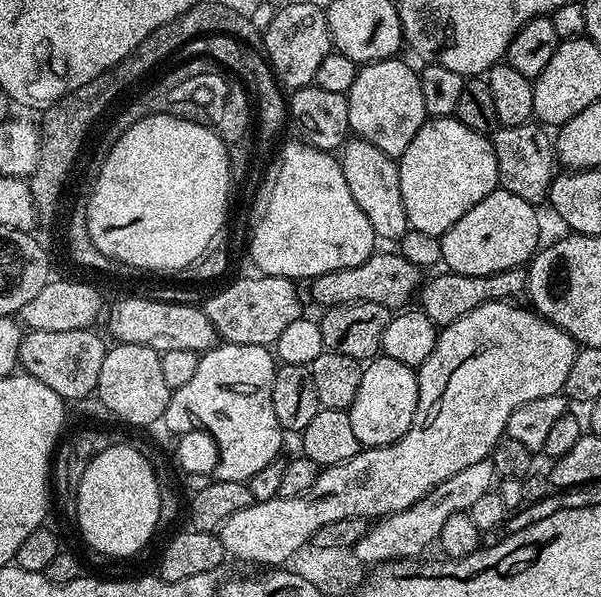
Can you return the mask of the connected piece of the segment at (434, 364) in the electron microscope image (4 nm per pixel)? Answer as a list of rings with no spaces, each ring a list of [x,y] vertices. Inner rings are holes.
[[[509,300],[504,301],[489,301],[488,303],[484,303],[480,307],[476,307],[476,311],[468,311],[468,315],[464,315],[460,319],[456,319],[456,323],[452,323],[451,325],[445,326],[439,332],[438,338],[436,339],[436,347],[432,351],[432,355],[428,355],[428,359],[424,359],[424,363],[420,366],[417,366],[416,372],[418,374],[418,406],[416,407],[416,415],[414,416],[414,422],[412,423],[412,427],[409,431],[402,436],[399,441],[396,443],[392,443],[391,445],[380,445],[377,447],[366,447],[363,448],[361,453],[357,453],[355,457],[352,459],[348,459],[344,463],[340,463],[339,465],[327,465],[325,468],[319,472],[318,478],[316,479],[316,483],[312,483],[312,487],[308,490],[304,495],[296,495],[295,497],[273,497],[272,499],[268,499],[267,501],[255,501],[254,504],[249,505],[248,507],[244,507],[244,511],[236,511],[236,515],[232,515],[228,518],[225,523],[222,524],[220,530],[220,536],[222,538],[222,542],[224,543],[224,547],[226,548],[227,554],[231,558],[239,557],[242,561],[251,561],[254,565],[262,565],[258,567],[282,567],[287,564],[286,560],[289,559],[293,553],[298,553],[301,551],[305,545],[309,546],[311,542],[313,542],[314,536],[316,535],[316,531],[320,531],[320,527],[328,527],[328,523],[336,523],[337,521],[343,521],[344,519],[348,519],[349,517],[364,517],[367,519],[381,519],[384,517],[389,517],[391,513],[399,513],[400,511],[404,511],[408,507],[412,507],[412,503],[416,503],[421,499],[421,497],[426,497],[430,492],[435,489],[440,483],[444,483],[444,479],[448,479],[452,475],[456,475],[456,471],[464,471],[464,467],[472,467],[472,463],[480,463],[481,461],[487,460],[493,454],[494,448],[498,445],[498,442],[502,440],[505,431],[506,431],[506,420],[510,418],[512,415],[512,411],[516,411],[516,407],[524,407],[524,403],[528,403],[532,399],[544,399],[544,395],[552,395],[553,393],[562,393],[566,388],[566,380],[568,379],[568,370],[572,367],[572,359],[574,358],[576,352],[576,342],[573,337],[570,336],[569,333],[565,333],[563,329],[559,327],[559,325],[554,325],[551,321],[546,320],[545,317],[539,315],[533,308],[525,307],[526,309],[521,309],[520,306],[514,305],[518,303],[511,303]]]

